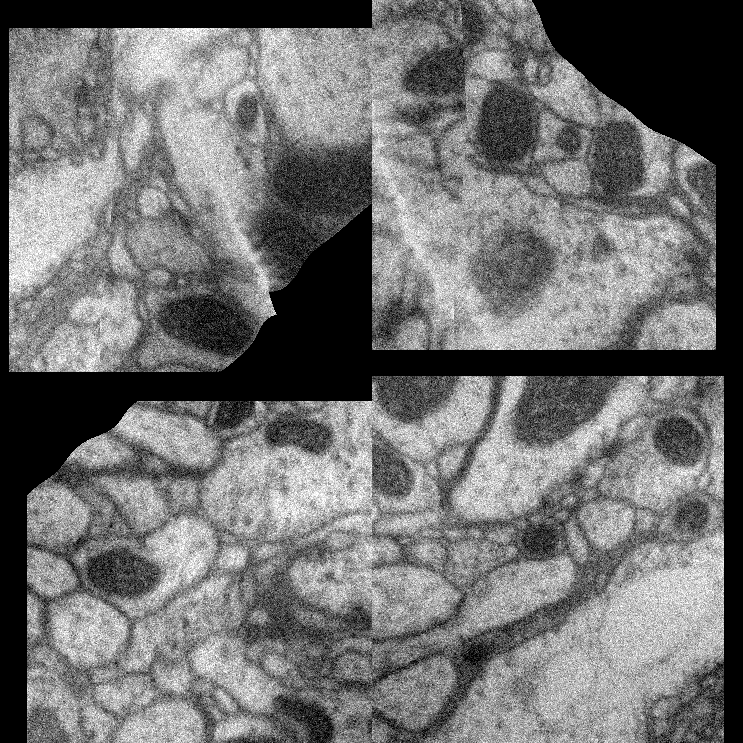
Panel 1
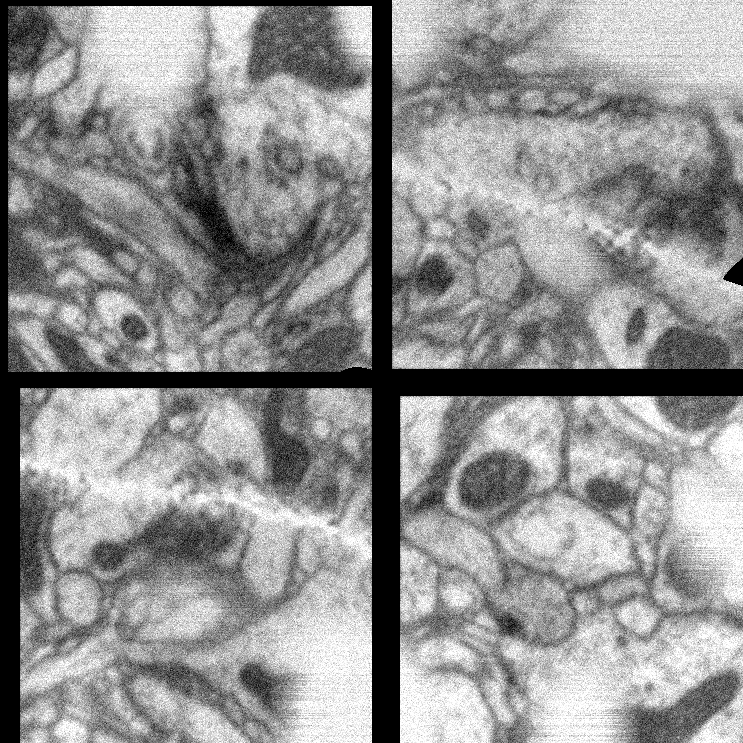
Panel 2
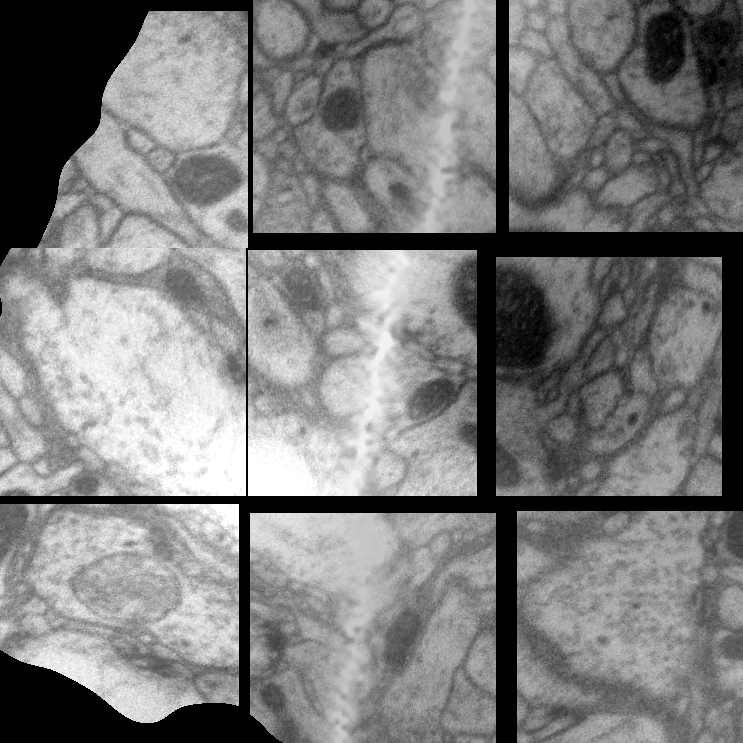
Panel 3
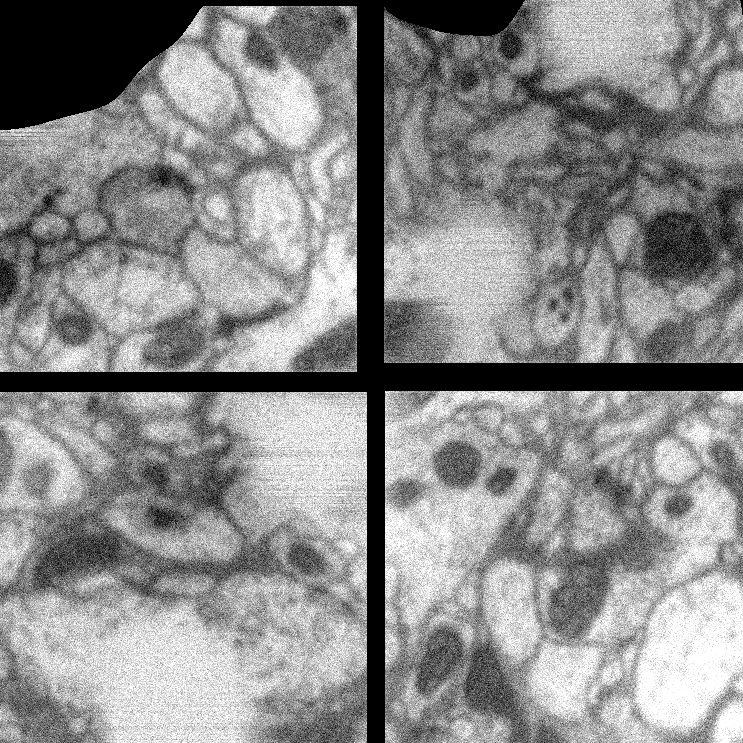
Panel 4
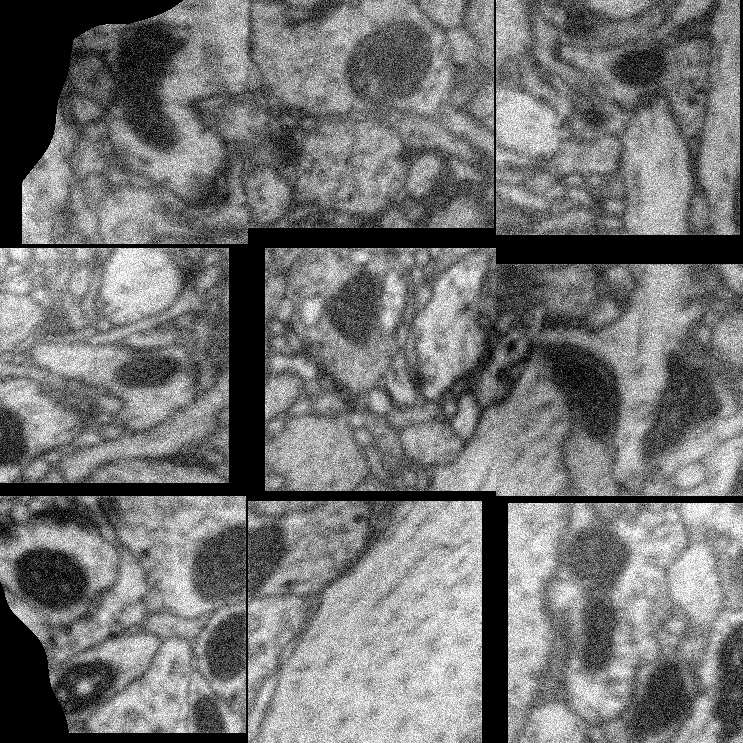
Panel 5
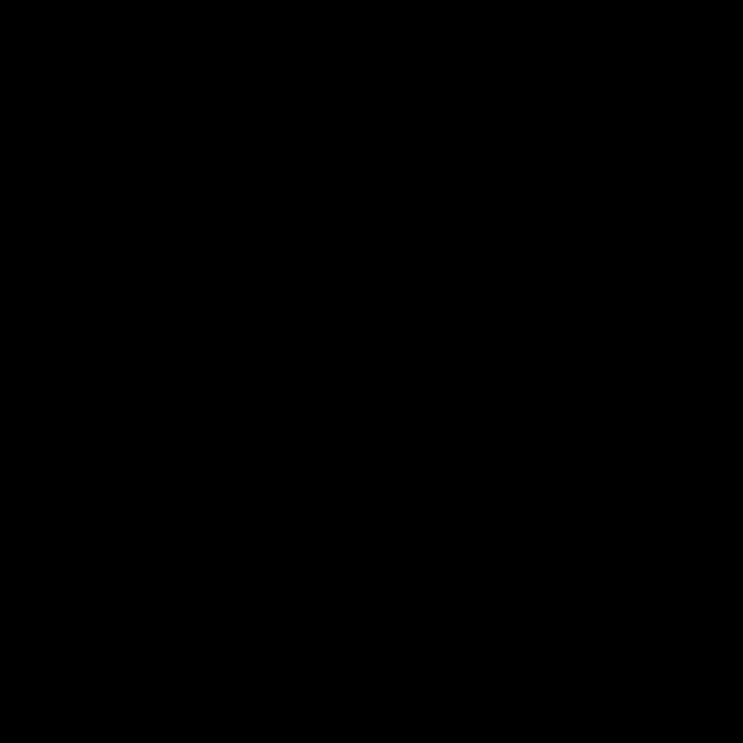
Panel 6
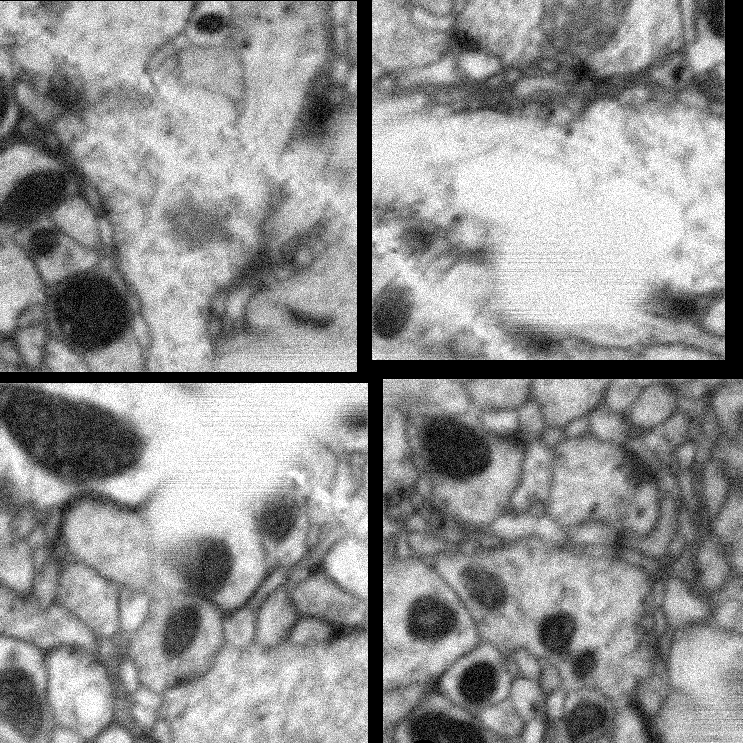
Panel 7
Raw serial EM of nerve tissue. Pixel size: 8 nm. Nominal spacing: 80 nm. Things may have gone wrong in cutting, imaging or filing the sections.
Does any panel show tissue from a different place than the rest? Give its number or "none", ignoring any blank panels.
5

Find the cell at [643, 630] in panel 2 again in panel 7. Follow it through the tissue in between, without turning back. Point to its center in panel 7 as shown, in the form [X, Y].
[275, 618]

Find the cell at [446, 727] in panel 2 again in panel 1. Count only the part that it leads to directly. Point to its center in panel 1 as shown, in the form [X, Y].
[86, 631]

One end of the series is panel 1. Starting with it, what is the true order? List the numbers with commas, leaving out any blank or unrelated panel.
1, 7, 3, 4, 2

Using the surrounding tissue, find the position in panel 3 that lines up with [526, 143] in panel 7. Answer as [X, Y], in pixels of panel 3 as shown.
[264, 531]

